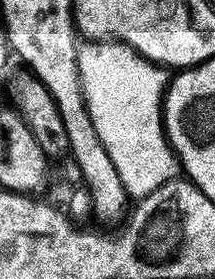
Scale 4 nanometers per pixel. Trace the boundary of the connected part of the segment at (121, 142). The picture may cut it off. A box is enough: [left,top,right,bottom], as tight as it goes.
[80,42,181,197]

